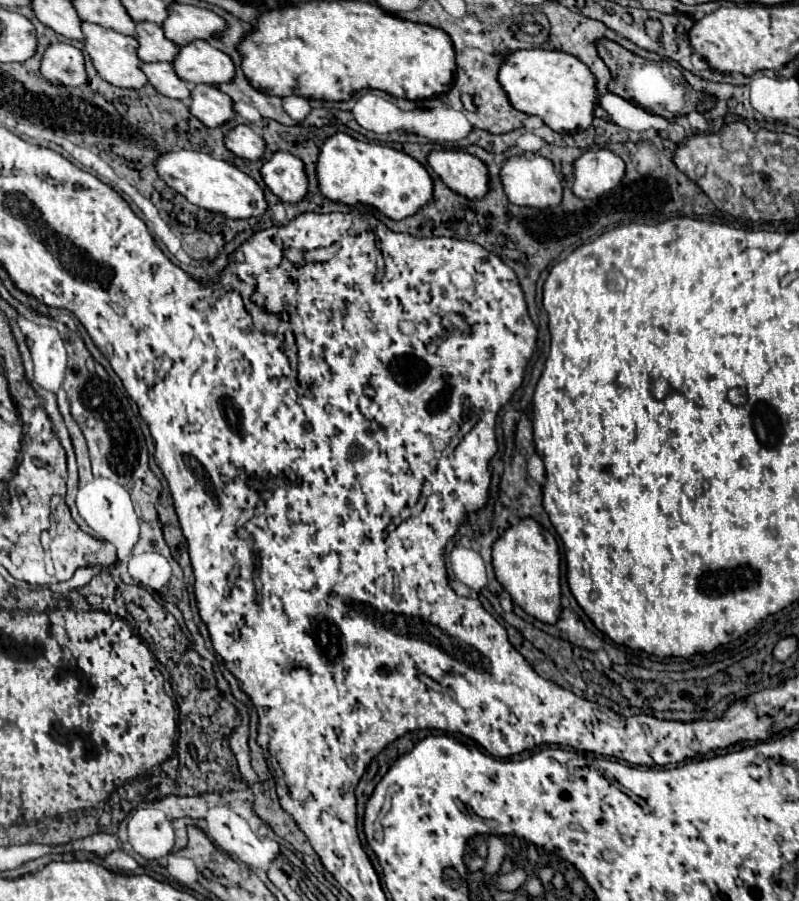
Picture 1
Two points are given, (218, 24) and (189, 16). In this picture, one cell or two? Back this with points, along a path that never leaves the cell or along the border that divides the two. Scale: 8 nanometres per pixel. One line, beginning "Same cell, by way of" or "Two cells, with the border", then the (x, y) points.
Same cell, by way of (208, 26)

